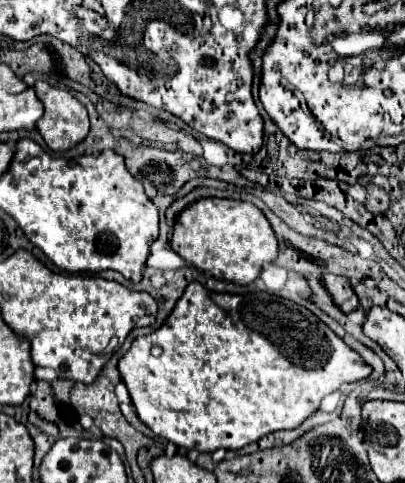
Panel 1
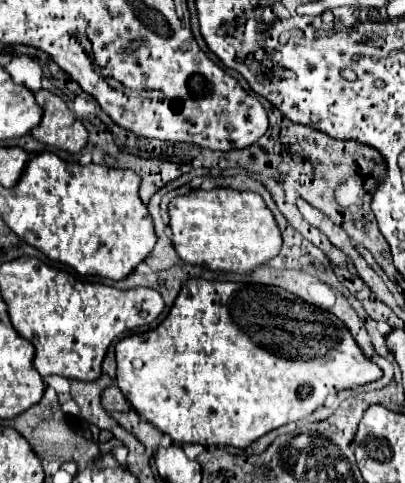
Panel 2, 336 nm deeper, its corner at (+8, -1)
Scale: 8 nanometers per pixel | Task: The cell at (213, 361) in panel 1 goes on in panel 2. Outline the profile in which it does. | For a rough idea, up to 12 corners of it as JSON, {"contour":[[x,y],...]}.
{"contour":[[188,279],[116,345],[180,445],[248,447],[382,377],[332,313]]}

